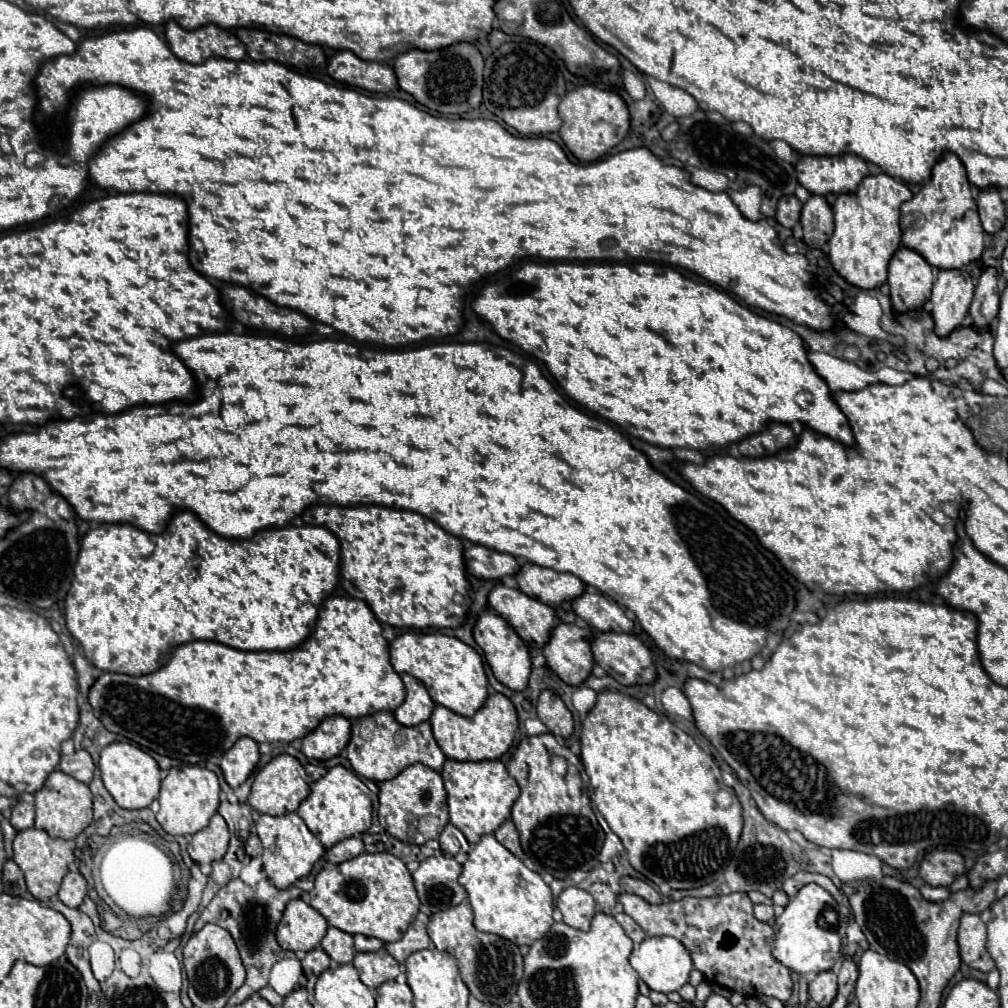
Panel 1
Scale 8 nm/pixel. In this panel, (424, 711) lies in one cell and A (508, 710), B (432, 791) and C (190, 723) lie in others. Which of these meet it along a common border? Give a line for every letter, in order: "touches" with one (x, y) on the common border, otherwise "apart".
A: touches (432, 712)
B: apart
C: touches (405, 692)

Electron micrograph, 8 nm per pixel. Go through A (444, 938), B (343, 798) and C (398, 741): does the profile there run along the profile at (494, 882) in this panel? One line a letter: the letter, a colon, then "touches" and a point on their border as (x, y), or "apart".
A: touches (485, 931)
B: apart
C: apart

